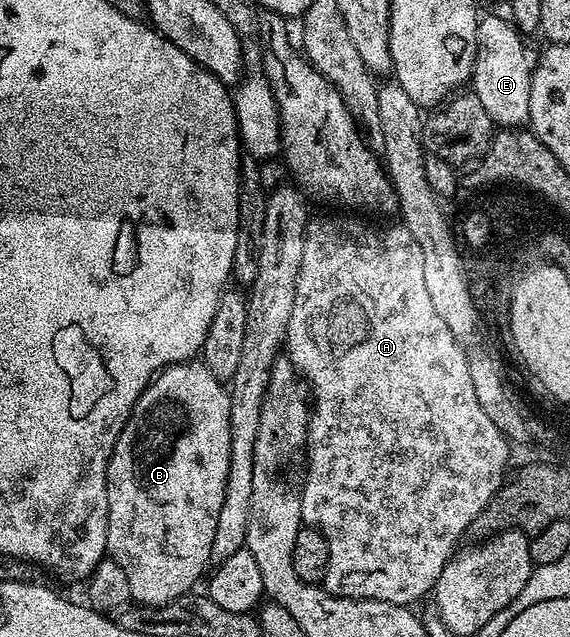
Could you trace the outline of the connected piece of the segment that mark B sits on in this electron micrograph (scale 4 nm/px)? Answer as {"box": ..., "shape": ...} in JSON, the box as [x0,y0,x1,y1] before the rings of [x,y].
{"box":[107,361,231,607],"shape":[[[200,361],[172,363],[153,376],[152,381],[143,389],[143,393],[135,401],[129,420],[123,425],[119,437],[115,441],[115,449],[107,461],[107,545],[108,558],[123,569],[127,576],[129,597],[134,604],[142,607],[158,607],[167,601],[175,601],[179,597],[190,594],[193,587],[206,574],[210,566],[211,541],[215,535],[215,521],[219,519],[219,508],[223,505],[225,482],[229,472],[229,450],[231,449],[231,425],[229,424],[229,392],[222,380],[214,377],[205,364]]]}

